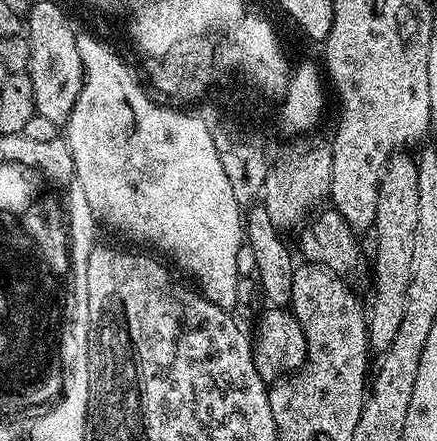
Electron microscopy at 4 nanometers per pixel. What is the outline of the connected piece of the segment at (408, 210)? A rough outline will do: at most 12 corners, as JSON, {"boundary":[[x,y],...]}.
{"boundary":[[418,163],[378,180],[371,350],[392,347],[412,279]]}

